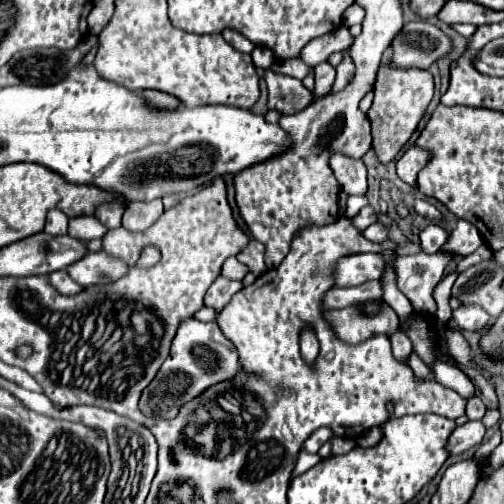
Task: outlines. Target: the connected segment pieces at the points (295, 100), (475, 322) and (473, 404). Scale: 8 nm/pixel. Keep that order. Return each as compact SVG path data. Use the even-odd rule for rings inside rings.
M266 69L264 81L268 85L268 109L276 109L282 115L298 113L316 99L314 93L302 85L302 81L290 75L282 75L282 73L274 73L272 69Z
M458 307L456 311L452 311L452 319L464 331L478 331L478 333L482 333L490 325L488 313L482 311L480 307Z
M470 397L468 399L468 403L466 403L466 417L468 419L482 419L484 411L486 411L486 405L482 403L480 397Z

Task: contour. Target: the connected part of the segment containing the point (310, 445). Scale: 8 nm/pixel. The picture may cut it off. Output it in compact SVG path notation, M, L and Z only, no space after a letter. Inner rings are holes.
M322 427L322 429L316 429L304 443L304 451L308 453L318 453L318 449L332 437L332 431L328 427Z

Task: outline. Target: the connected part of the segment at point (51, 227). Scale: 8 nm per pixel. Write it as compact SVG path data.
M52 209L52 211L48 213L44 231L50 233L50 235L66 235L66 231L68 231L68 217L66 217L62 211Z

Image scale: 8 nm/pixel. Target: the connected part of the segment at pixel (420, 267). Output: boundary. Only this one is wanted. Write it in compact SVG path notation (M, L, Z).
M438 251L434 255L418 253L394 259L398 289L410 299L414 311L428 315L436 313L432 289L442 279L444 269L450 261L454 261L454 255L446 255L446 251Z

